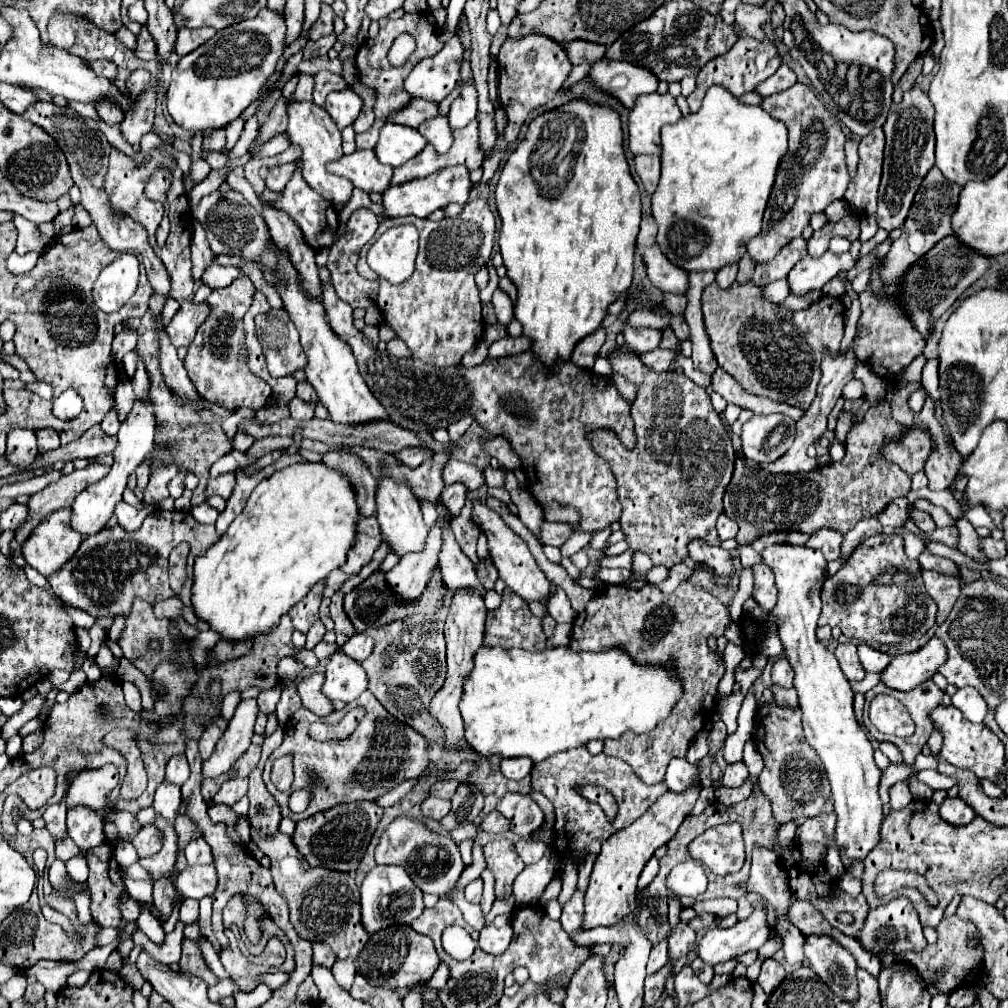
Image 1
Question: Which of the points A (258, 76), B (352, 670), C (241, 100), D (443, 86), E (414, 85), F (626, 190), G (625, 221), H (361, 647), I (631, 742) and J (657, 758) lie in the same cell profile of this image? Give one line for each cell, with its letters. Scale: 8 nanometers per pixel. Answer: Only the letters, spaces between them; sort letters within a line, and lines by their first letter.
A C
B
D E
F G
H
I J

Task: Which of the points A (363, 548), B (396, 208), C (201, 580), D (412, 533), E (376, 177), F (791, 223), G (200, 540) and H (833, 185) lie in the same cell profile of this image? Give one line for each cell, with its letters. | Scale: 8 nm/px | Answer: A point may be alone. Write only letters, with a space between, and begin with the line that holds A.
A
B
C
D
E
F H
G

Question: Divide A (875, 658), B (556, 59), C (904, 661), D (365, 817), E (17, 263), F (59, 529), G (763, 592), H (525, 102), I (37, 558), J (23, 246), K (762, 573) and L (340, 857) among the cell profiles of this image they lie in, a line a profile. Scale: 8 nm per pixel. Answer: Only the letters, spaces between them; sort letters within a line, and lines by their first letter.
A
B H
C
D L
E
F I
G K
J

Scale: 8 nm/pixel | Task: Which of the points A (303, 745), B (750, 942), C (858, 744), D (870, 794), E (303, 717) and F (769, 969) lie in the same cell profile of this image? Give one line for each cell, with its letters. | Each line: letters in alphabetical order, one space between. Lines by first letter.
A E
B
C D
F

